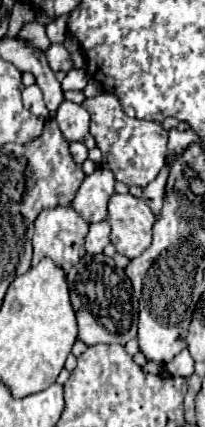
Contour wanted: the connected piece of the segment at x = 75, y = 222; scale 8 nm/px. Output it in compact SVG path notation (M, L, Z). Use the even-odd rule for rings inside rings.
M56 207L56 209L44 209L36 219L36 231L32 237L34 245L34 257L32 265L38 265L42 257L50 257L60 269L68 271L72 265L76 265L84 257L84 237L88 233L88 223L72 209L72 207Z

